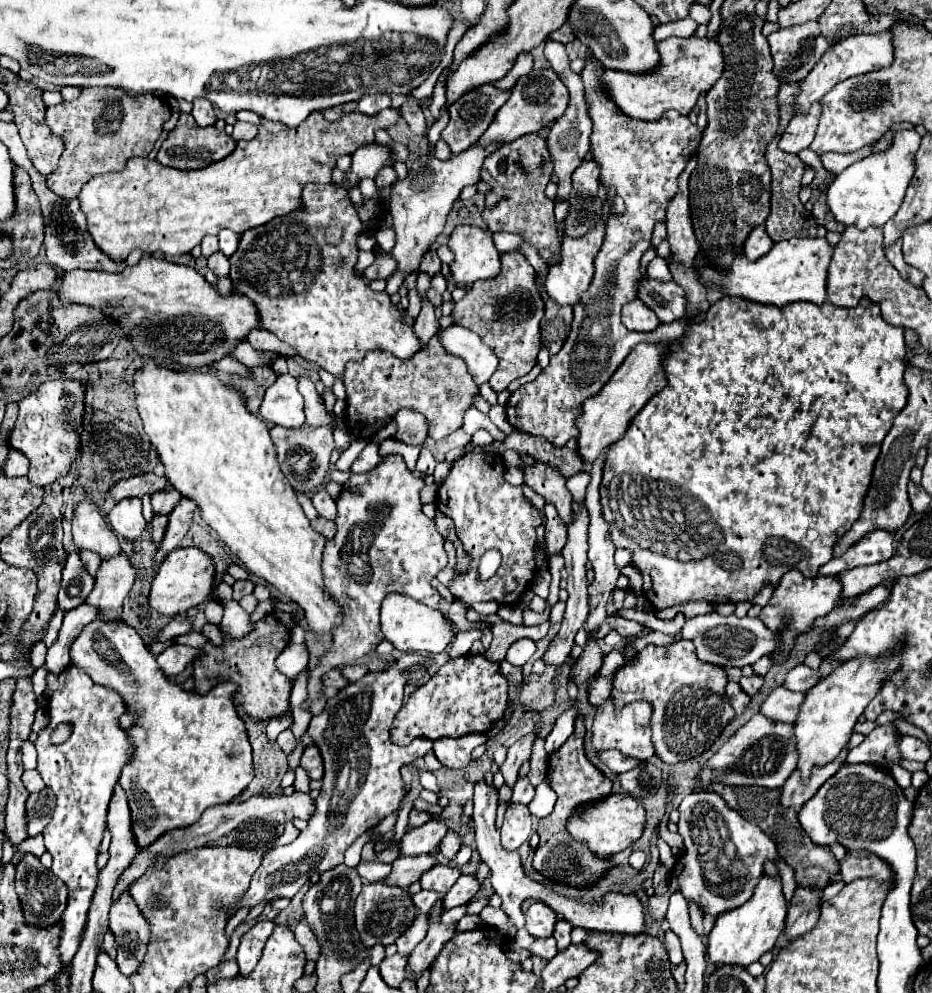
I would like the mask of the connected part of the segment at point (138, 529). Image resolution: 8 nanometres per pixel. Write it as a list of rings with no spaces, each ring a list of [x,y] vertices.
[[[138,497],[122,499],[106,515],[108,525],[122,539],[136,539],[146,529],[146,519],[142,517],[142,501]]]

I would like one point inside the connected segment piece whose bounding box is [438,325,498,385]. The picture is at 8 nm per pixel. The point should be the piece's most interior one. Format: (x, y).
(481, 362)

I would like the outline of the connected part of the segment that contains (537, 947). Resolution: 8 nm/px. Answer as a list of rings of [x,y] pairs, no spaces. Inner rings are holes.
[[[548,937],[548,939],[536,939],[534,945],[530,947],[530,953],[536,955],[536,957],[542,957],[542,959],[546,959],[546,961],[550,961],[550,959],[558,953],[558,949],[556,949],[554,939]]]

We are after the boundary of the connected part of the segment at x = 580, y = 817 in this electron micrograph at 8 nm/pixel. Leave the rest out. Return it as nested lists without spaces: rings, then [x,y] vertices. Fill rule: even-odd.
[[[608,795],[600,801],[584,803],[570,815],[566,823],[566,831],[602,859],[626,849],[642,835],[642,829],[644,829],[644,809],[630,795]]]

